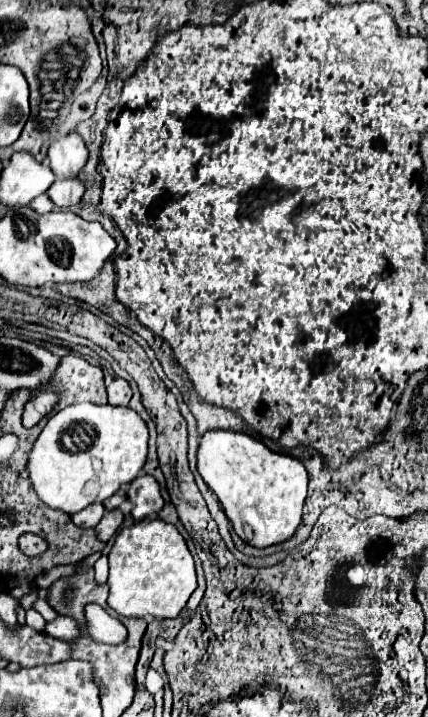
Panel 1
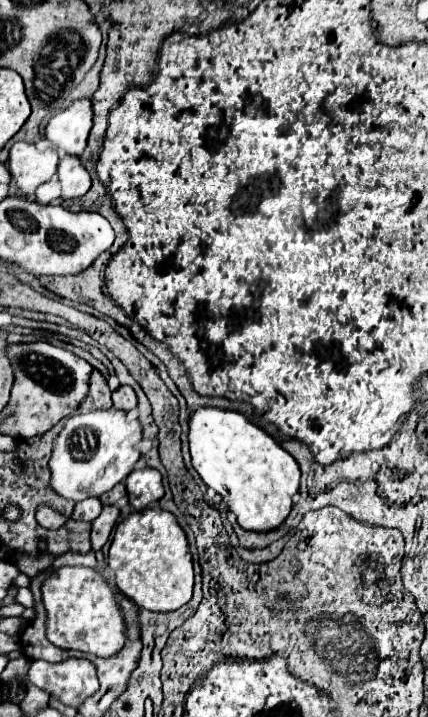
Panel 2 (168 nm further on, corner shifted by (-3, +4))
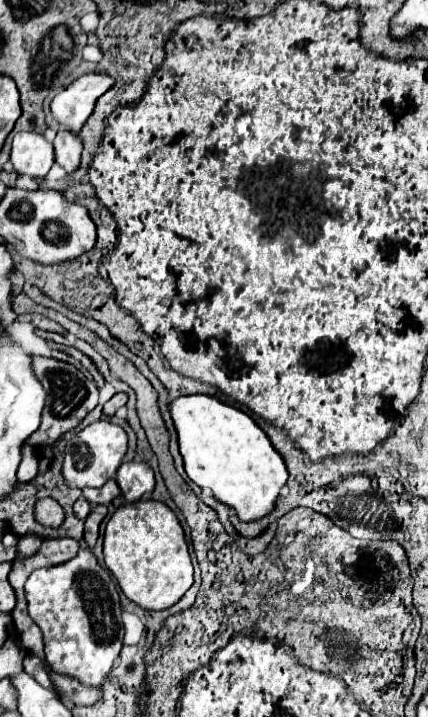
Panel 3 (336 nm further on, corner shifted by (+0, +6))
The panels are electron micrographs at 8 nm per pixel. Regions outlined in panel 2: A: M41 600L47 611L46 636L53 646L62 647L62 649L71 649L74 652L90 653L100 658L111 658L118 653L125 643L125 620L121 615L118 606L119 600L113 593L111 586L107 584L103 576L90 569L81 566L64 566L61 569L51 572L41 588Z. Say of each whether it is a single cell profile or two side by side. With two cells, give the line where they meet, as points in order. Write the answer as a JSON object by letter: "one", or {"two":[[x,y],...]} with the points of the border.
{"A":"one"}

